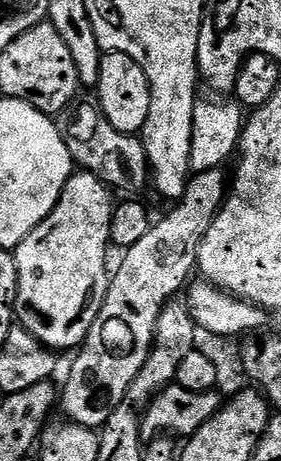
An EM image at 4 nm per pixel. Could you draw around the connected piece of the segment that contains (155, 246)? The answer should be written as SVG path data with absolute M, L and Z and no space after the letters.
M216 169L192 174L185 193L172 206L175 208L164 219L156 218L145 237L122 252L123 260L107 284L101 313L97 313L97 321L78 348L79 356L71 363L67 384L61 387L61 411L63 407L70 422L102 428L113 409L127 402L129 389L151 352L157 317L161 317L163 306L188 286L191 270L194 272L199 262L203 238L228 194L229 179L223 173Z

